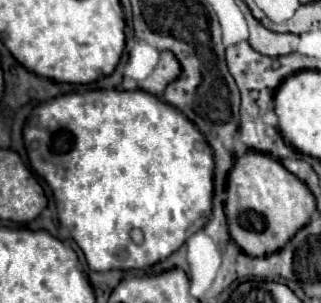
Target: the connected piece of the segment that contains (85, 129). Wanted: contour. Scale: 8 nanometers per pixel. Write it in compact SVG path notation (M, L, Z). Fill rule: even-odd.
M93 90L57 96L31 112L23 136L31 168L49 184L59 202L61 226L65 222L65 228L85 252L87 264L95 272L153 266L177 252L211 216L213 150L185 114L149 92ZM131 230L143 232L139 244L133 242Z

